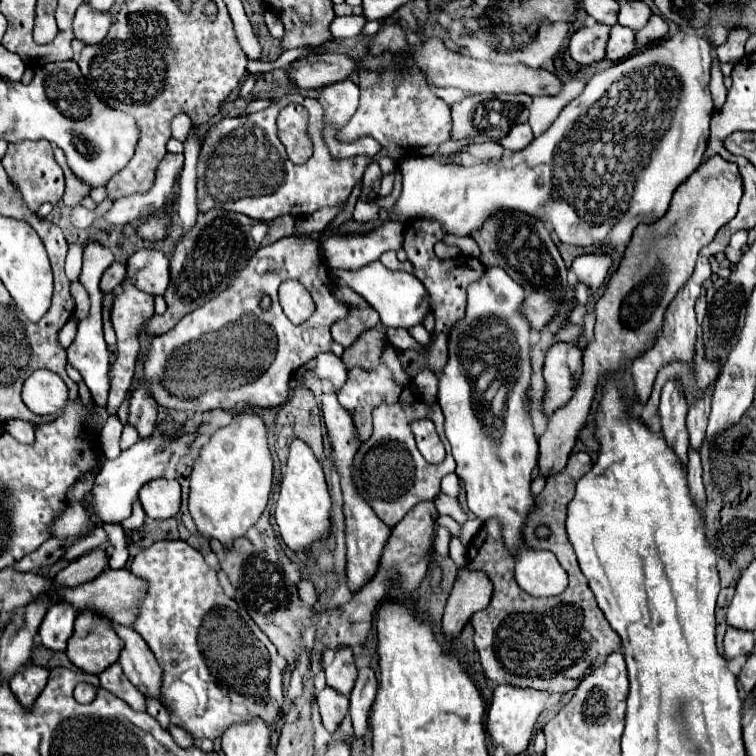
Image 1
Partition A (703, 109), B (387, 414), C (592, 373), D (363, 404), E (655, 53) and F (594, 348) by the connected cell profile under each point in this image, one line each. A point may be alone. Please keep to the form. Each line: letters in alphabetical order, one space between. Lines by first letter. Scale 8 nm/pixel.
A E
B
C F
D

